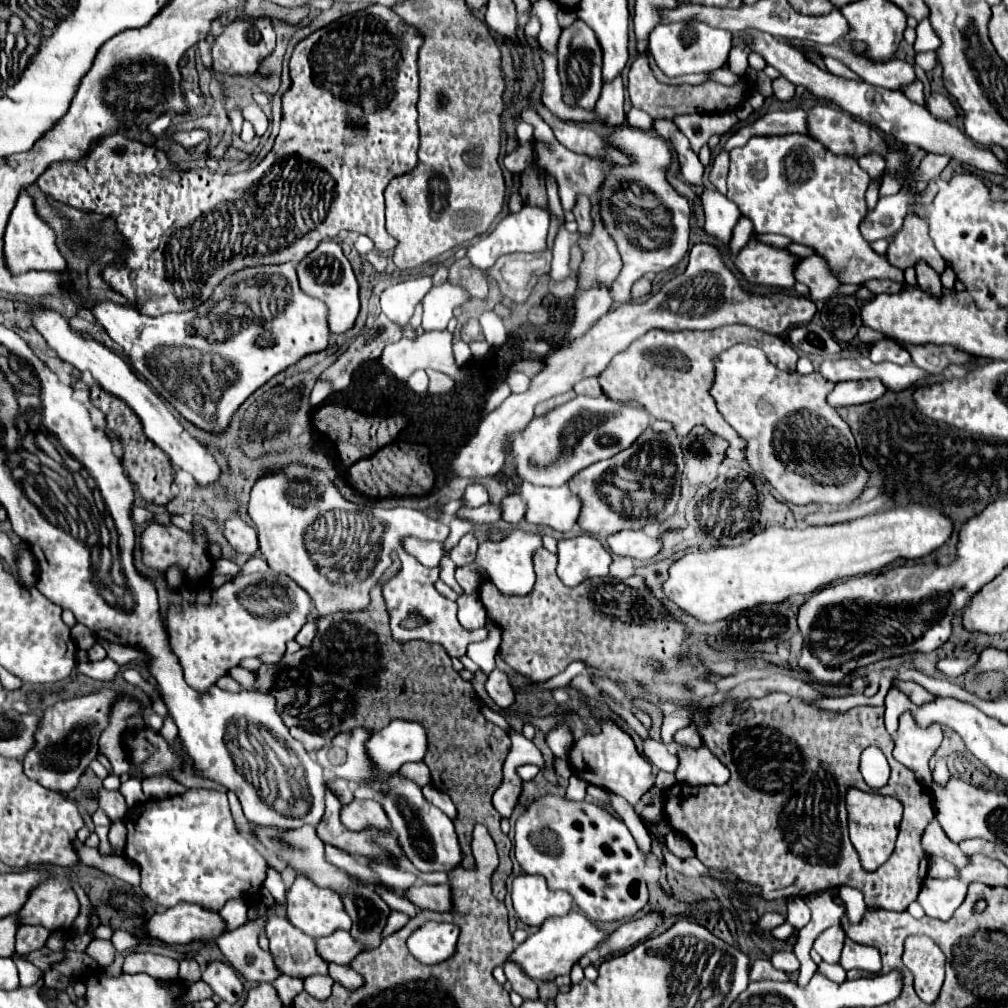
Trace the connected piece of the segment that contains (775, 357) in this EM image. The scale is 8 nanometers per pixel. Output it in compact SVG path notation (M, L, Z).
M743 324L723 326L717 330L651 330L611 360L611 364L601 372L599 384L605 396L609 396L611 400L623 404L635 400L653 418L669 420L679 436L685 436L693 426L703 424L713 434L729 440L733 448L745 450L745 440L739 438L739 434L725 422L725 418L717 410L717 404L713 402L713 396L709 394L715 374L713 358L735 344L751 344L761 348L767 354L769 362L785 372L793 372L799 358L797 352L781 336L773 336Z

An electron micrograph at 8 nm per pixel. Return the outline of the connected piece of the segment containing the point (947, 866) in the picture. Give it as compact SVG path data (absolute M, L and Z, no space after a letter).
M931 858L929 872L933 872L935 878L949 878L949 876L957 878L957 868L951 862L943 860L943 858Z

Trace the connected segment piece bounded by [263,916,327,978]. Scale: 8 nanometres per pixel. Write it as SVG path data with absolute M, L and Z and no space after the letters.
M269 918L263 932L271 942L271 952L281 972L299 978L327 974L327 962L319 956L315 940L295 930L285 918Z

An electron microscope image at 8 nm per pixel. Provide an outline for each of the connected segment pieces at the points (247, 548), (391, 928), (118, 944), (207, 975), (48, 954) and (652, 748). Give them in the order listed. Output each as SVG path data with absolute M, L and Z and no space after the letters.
M233 516L225 522L225 528L223 528L223 536L227 538L227 542L241 554L249 554L253 556L257 550L259 550L259 544L257 544L257 532L253 526L249 526L247 522L243 522L241 518Z
M391 910L389 918L387 918L387 924L385 924L385 932L381 932L381 936L383 936L383 938L387 938L389 934L393 934L393 932L401 930L401 928L403 928L407 922L409 922L409 916L407 916L407 914Z
M122 930L115 931L111 938L111 942L118 953L138 945L142 940L142 937Z
M209 960L203 970L203 980L221 996L227 1004L235 1004L237 998L243 994L243 978L233 972L231 966L223 960Z
M47 948L35 950L35 952L31 952L31 954L25 956L25 960L29 960L31 964L35 964L35 966L41 968L41 970L49 970L49 966L51 966L53 962L61 960L61 958L63 958L63 952L51 952L51 950L47 950Z
M645 738L643 740L643 754L645 754L645 758L649 756L649 762L653 766L657 766L659 770L675 772L675 768L677 768L677 756L673 756L671 752L667 752L667 748L663 746L663 742Z

